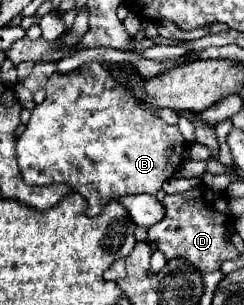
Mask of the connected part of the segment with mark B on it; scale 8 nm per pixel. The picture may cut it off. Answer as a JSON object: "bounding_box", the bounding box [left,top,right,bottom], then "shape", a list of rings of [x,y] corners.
{"bounding_box":[17,62,185,216],"shape":[[[87,62],[67,74],[55,70],[47,80],[45,92],[47,96],[43,104],[33,108],[25,132],[17,138],[17,160],[21,174],[31,186],[47,186],[53,182],[71,184],[75,192],[87,200],[87,216],[97,216],[109,200],[121,196],[155,194],[161,190],[163,182],[175,174],[175,150],[179,150],[179,162],[183,160],[185,140],[177,126],[167,126],[157,114],[143,110],[135,96],[113,82],[109,72],[99,62]]]}

